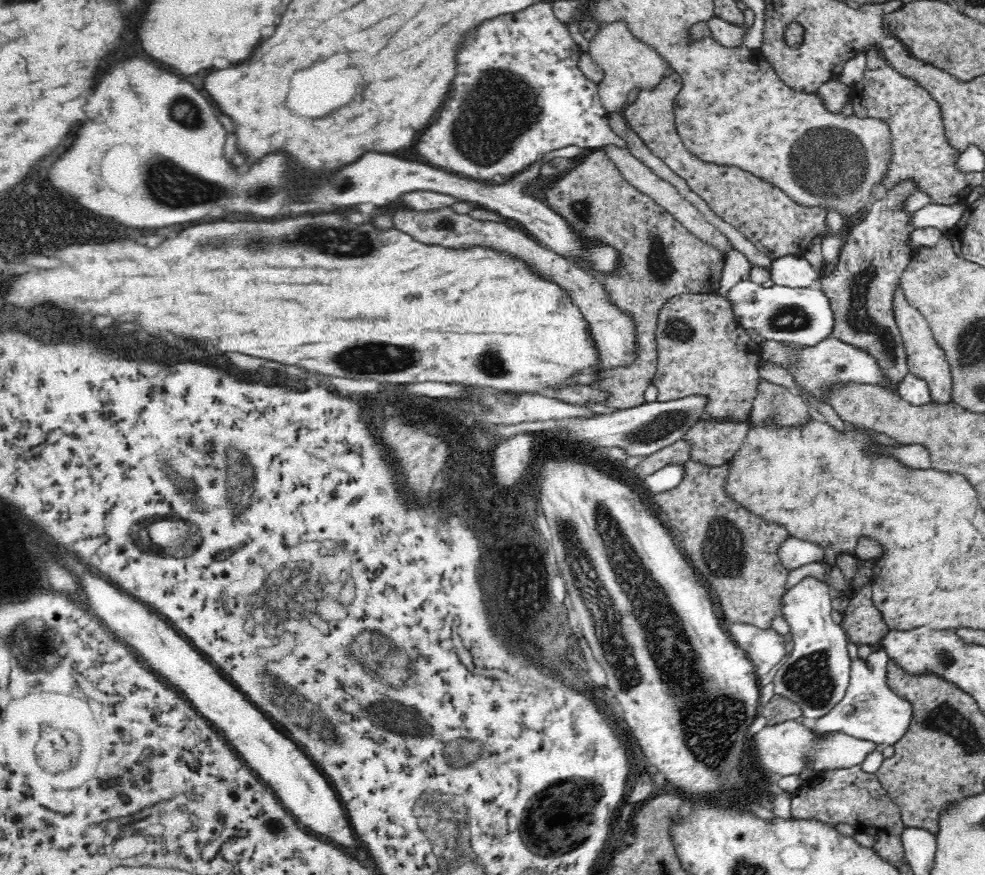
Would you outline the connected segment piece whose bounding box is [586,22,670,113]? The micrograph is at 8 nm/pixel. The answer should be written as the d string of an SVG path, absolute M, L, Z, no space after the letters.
M621 22L602 23L600 34L588 41L586 53L604 71L604 78L597 84L598 95L609 113L622 113L628 102L629 91L633 88L654 88L658 79L670 72L656 52L638 42Z

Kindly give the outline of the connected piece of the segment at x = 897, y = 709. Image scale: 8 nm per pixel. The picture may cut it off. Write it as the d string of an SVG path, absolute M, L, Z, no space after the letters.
M858 658L851 663L851 678L844 700L826 718L816 719L815 730L844 732L880 746L896 746L910 732L914 718L912 703L900 698L888 686L886 666L882 666L882 674L876 674L876 670L868 666L866 660Z

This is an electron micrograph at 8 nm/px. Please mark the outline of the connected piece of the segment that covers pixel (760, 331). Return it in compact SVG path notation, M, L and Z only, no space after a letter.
M752 281L740 282L728 289L724 297L736 327L762 340L811 345L830 337L832 332L830 304L817 285L812 288L790 288L787 285L765 287Z

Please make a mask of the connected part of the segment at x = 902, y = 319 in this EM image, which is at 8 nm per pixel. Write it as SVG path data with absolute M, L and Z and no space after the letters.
M900 281L892 289L892 321L896 325L897 332L900 333L909 371L928 383L934 402L948 403L951 376L948 366L944 363L944 355L932 339L932 333L930 333L928 322L924 316L920 315L919 311L908 303Z

